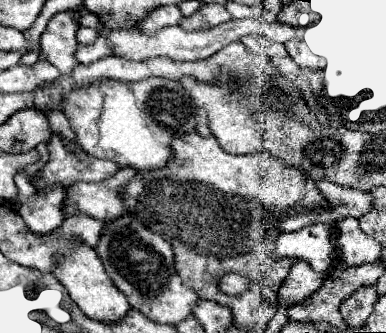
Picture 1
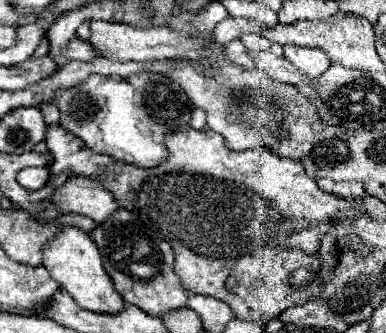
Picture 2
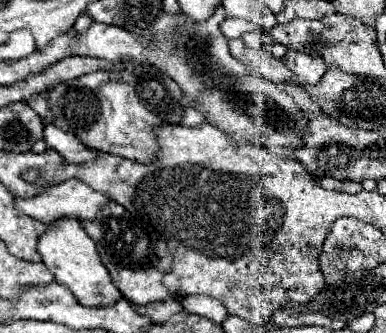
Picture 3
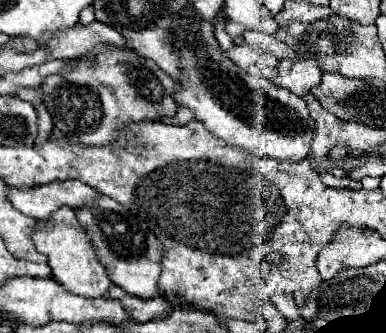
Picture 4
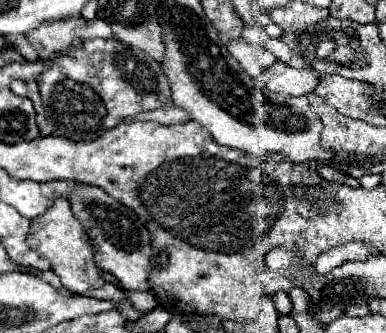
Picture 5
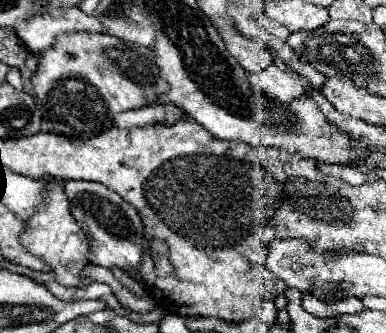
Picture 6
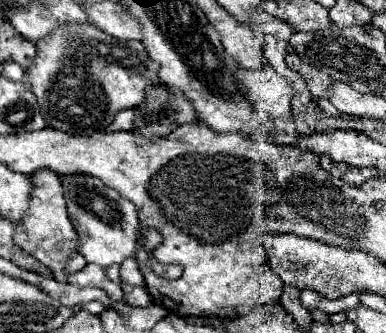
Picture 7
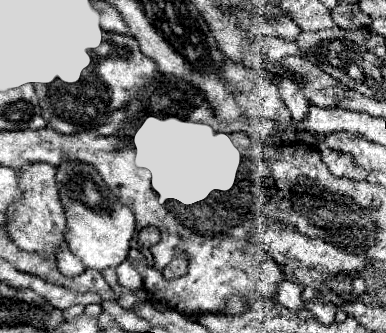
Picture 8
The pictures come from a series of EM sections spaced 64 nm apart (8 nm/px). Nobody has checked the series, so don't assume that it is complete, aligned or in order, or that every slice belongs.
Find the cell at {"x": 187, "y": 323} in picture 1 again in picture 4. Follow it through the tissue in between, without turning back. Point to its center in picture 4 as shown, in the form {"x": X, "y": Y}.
{"x": 144, "y": 311}

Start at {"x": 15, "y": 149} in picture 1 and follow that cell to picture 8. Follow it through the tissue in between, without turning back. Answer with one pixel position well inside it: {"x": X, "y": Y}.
{"x": 12, "y": 105}

